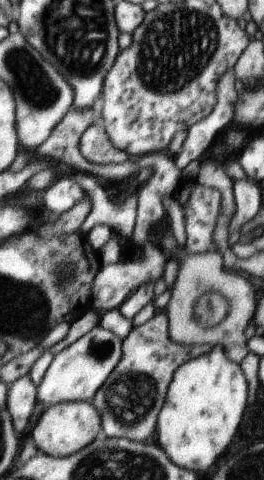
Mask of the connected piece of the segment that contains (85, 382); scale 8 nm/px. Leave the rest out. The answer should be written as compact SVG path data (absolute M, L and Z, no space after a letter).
M100 326L92 328L83 338L70 344L63 352L54 356L51 365L37 387L37 400L44 406L44 411L61 403L86 401L90 402L98 388L107 380L108 374L120 359L120 338Z

